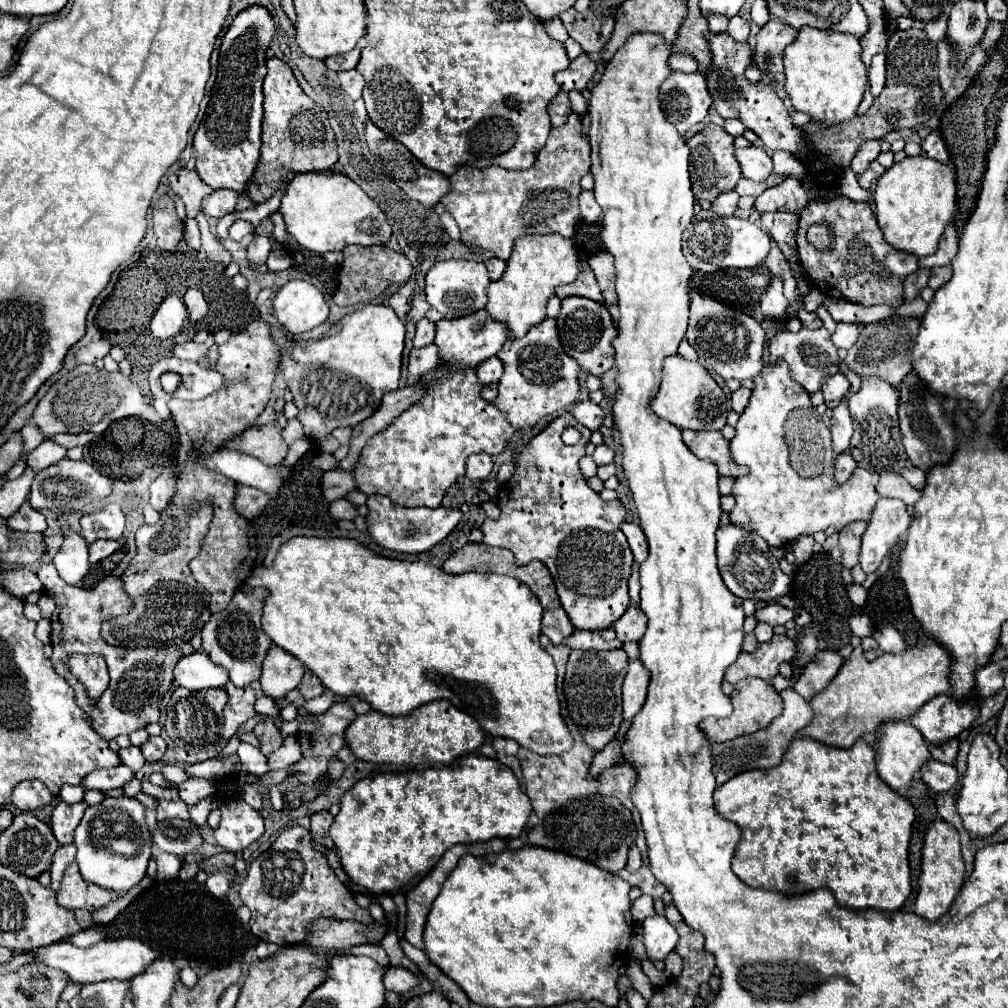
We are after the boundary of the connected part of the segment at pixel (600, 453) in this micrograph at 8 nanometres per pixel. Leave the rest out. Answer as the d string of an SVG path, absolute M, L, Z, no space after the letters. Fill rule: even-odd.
M600 444L600 446L596 446L592 458L594 458L596 466L604 466L604 464L614 460L614 450L610 446L606 446L606 444Z

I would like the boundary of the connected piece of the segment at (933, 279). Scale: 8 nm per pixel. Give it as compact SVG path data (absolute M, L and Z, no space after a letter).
M940 266L940 268L932 268L932 274L930 274L930 280L928 280L928 286L932 290L938 290L940 286L944 286L952 276L952 268L950 266Z

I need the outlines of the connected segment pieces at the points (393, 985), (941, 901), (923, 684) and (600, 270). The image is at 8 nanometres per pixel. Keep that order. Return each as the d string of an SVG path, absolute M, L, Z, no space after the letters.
M388 966L382 982L384 982L386 990L396 992L396 994L408 992L414 986L418 986L418 978L412 972L408 972L406 968L400 968L400 966Z
M934 820L924 836L922 846L922 874L920 874L920 890L916 896L916 914L928 920L938 920L948 912L948 906L954 902L956 894L962 888L964 878L964 860L960 854L960 838L956 828L946 820Z
M926 638L922 646L906 648L902 654L880 654L876 660L864 660L860 646L854 648L836 678L810 700L814 710L812 722L798 734L818 740L826 746L850 748L862 734L876 732L886 720L908 720L910 714L938 694L950 692L950 656L948 652Z
M600 250L596 254L590 256L588 260L590 268L594 270L596 274L596 280L598 280L598 286L604 294L604 304L612 304L616 302L616 290L614 290L614 278L616 278L616 270L614 270L614 258L608 250Z

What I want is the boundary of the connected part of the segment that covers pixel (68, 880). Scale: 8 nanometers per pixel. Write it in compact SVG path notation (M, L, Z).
M72 862L66 868L66 872L62 876L62 886L58 890L58 904L64 908L70 908L70 910L84 908L84 910L94 912L116 898L118 898L116 892L104 890L96 884L86 882L78 872L76 862Z

